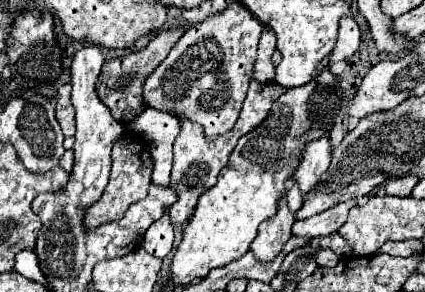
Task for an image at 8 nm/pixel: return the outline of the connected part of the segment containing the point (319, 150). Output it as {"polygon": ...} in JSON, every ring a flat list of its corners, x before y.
{"polygon":[[324,135,322,139,306,145,300,167,294,173,294,179,296,179,296,185,300,187,302,197,306,197,308,191,316,187,316,181,320,181,328,165,330,165,330,145,328,145,328,137]]}

